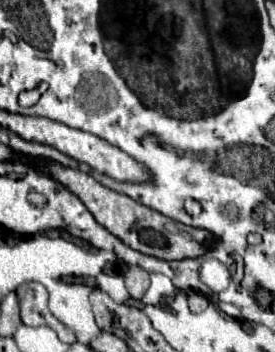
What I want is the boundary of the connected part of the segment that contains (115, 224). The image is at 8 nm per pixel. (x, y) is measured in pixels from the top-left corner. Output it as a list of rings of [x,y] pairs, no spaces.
[[[49,164],[49,166],[43,168],[43,172],[53,176],[55,180],[59,180],[73,194],[77,194],[79,200],[89,208],[89,212],[95,216],[95,220],[101,226],[105,226],[113,236],[117,236],[121,242],[125,242],[129,248],[133,248],[133,250],[137,250],[141,254],[155,256],[159,260],[199,258],[199,256],[209,252],[209,246],[213,242],[217,242],[211,232],[201,230],[201,228],[193,228],[193,226],[185,226],[185,224],[181,224],[181,222],[177,222],[173,218],[167,218],[167,216],[159,214],[157,210],[151,210],[151,208],[131,200],[125,194],[109,190],[109,188],[101,186],[99,182],[95,182],[91,178],[91,174],[85,174],[81,170],[63,168],[59,164]]]

